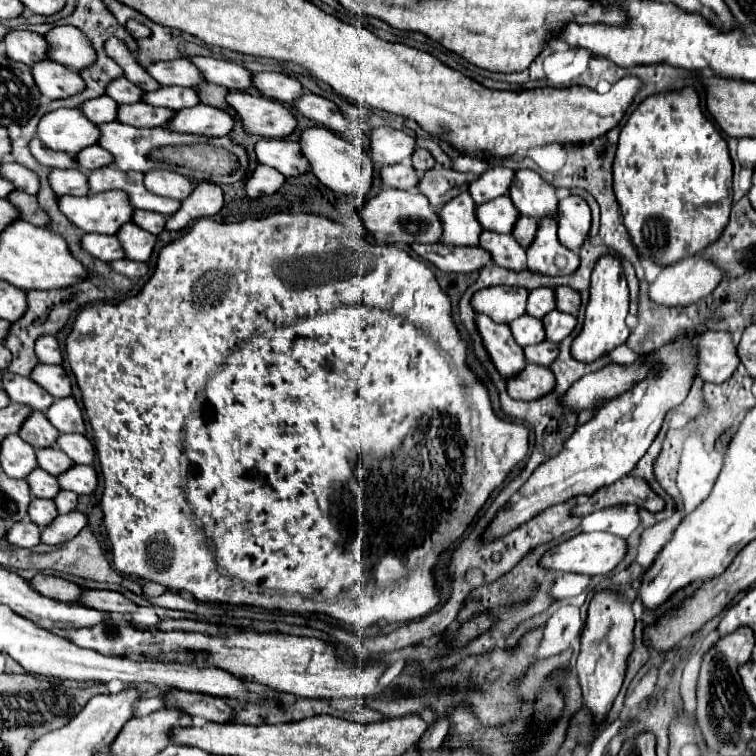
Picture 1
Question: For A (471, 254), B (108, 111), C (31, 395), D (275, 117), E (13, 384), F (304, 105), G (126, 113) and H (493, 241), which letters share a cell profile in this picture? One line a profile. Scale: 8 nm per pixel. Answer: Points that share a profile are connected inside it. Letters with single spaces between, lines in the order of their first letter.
A
B
C E
D
F
G
H

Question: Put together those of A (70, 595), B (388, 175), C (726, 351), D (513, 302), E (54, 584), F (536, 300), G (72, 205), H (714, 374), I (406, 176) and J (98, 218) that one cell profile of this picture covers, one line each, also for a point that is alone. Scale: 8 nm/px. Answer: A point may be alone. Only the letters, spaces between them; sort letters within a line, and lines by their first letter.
A E
B I
C H
D
F
G J

